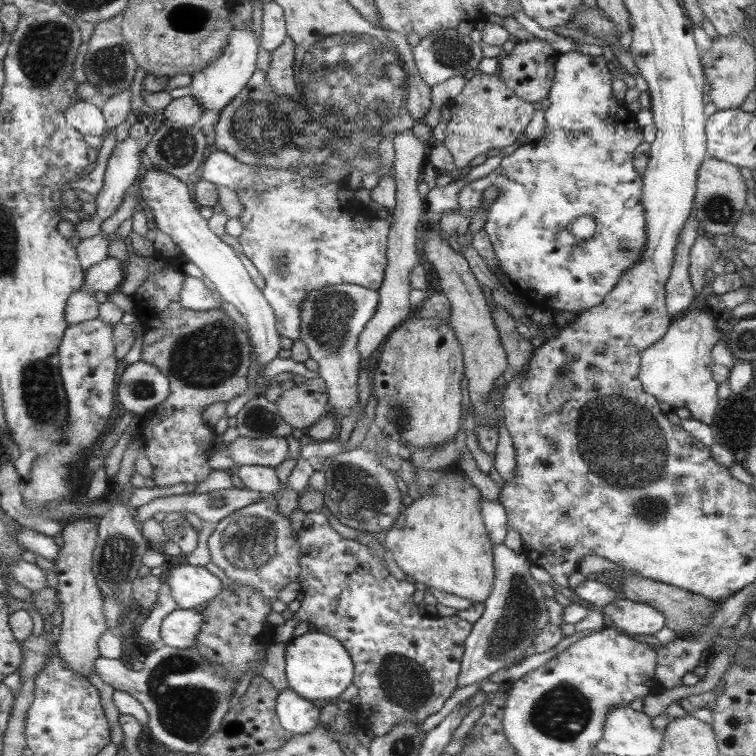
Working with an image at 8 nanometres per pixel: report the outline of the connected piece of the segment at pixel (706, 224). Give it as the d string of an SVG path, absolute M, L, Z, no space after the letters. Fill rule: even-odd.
M713 157L706 158L701 163L701 168L697 171L697 195L694 202L694 215L698 218L701 232L710 236L732 232L732 228L747 209L746 183L737 166Z

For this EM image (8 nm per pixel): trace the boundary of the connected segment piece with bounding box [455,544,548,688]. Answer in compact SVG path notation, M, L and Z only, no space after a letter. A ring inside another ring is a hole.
M503 544L492 545L492 554L495 581L489 598L483 602L485 607L481 617L472 624L472 632L466 638L461 672L456 678L455 688L485 681L497 670L515 664L521 653L533 643L533 636L548 622L541 589L529 575L531 563L523 554L517 554Z

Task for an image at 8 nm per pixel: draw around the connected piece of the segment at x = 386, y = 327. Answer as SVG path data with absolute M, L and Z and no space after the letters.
M412 129L395 135L392 145L394 148L392 166L394 168L393 176L396 187L396 205L391 211L391 224L388 228L387 264L384 268L384 280L381 281L377 289L379 305L371 320L364 327L364 331L358 341L358 351L366 360L371 352L377 348L378 344L383 343L395 328L405 322L405 316L414 309L408 301L408 296L412 289L408 276L411 269L422 262L420 256L417 255L415 242L419 238L420 216L422 216L422 212L425 209L424 201L419 198L419 192L417 192L417 184L421 180L422 167L427 159L426 145L414 137Z

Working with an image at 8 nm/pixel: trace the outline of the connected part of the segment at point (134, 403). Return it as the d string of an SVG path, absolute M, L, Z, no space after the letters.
M141 360L122 369L117 383L117 402L135 415L142 416L169 394L169 383L157 368Z

